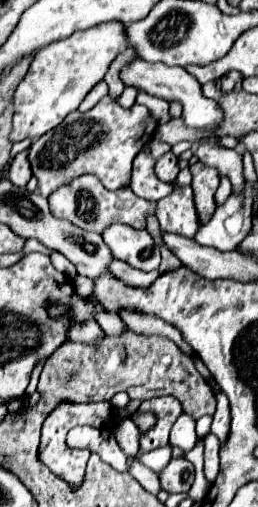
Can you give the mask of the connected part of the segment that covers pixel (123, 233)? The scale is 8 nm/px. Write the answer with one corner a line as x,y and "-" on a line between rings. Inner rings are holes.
116,223
104,229
102,239
112,249
114,259
126,261
136,269
154,271
160,265
160,249
154,245
148,231
136,231
128,225

